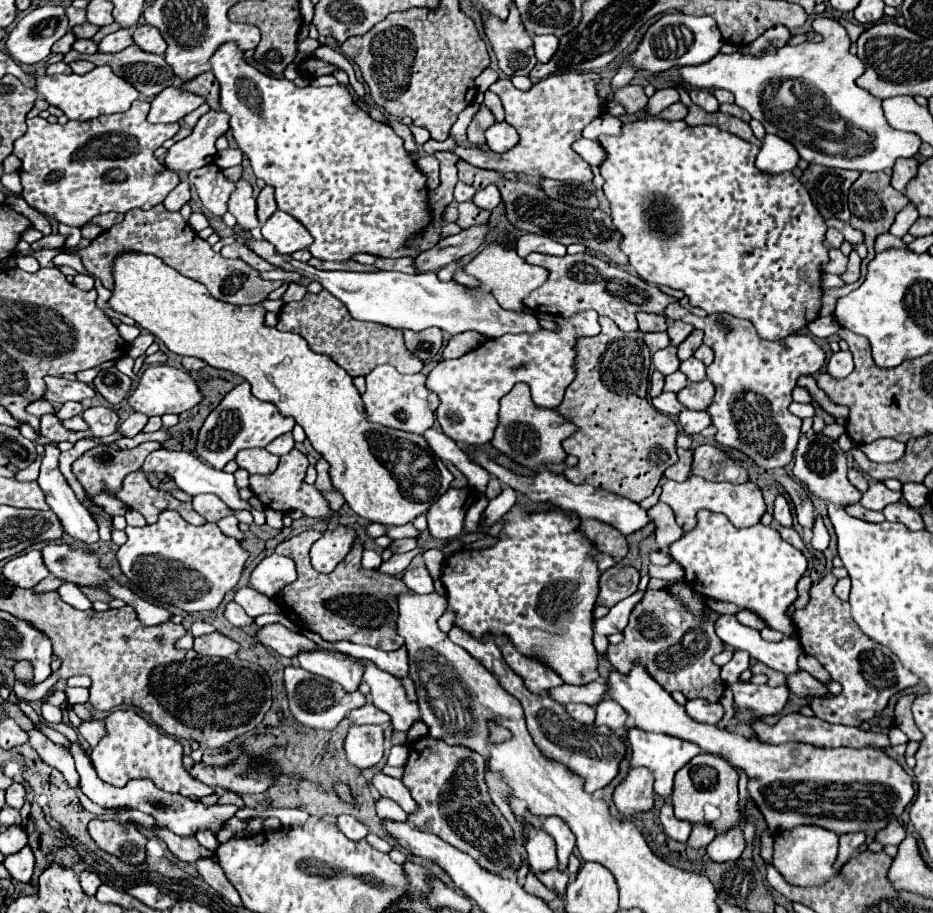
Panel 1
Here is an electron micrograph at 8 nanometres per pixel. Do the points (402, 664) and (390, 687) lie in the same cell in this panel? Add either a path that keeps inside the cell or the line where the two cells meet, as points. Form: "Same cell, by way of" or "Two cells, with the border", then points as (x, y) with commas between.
Two cells, with the border (343, 656), (348, 654), (356, 659), (366, 658), (370, 662), (374, 662), (381, 670), (400, 679)

